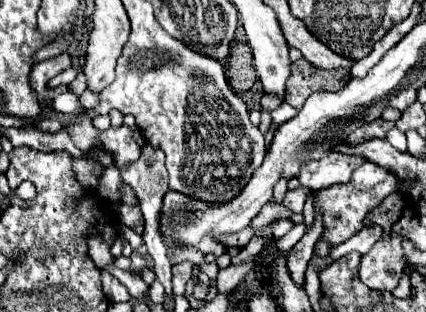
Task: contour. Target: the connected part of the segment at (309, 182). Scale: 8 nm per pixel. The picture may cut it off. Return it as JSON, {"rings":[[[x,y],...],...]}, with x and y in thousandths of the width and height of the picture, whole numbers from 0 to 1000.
{"rings":[[[777,484],[777,497],[763,497],[763,510],[735,516],[707,535],[697,574],[711,599],[744,619],[763,599],[815,587],[824,574],[829,542],[843,535],[847,522],[857,522],[852,503],[824,503],[824,497],[800,497]]]}

